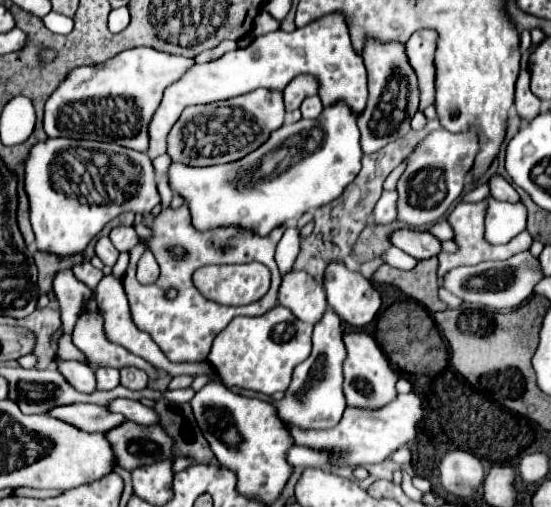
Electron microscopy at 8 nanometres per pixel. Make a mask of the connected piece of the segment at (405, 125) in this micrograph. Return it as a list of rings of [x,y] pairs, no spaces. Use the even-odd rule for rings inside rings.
[[[367,39],[367,47],[363,47],[363,59],[369,73],[369,101],[365,111],[357,117],[357,125],[361,131],[363,153],[373,153],[411,131],[409,123],[419,111],[419,85],[417,75],[407,59],[405,43],[379,43],[379,39]]]

